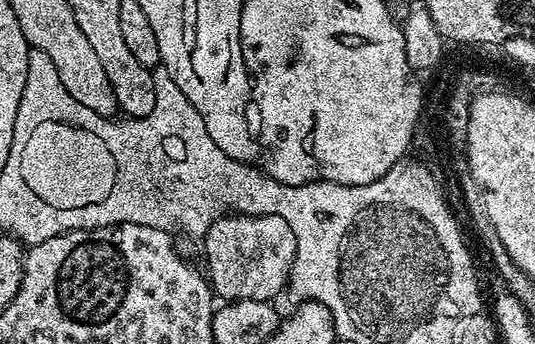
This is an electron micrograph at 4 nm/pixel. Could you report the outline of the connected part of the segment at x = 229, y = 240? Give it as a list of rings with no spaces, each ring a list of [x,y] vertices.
[[[233,212],[231,215],[222,215],[203,234],[204,251],[208,255],[208,269],[206,276],[210,282],[210,288],[217,298],[225,302],[245,301],[272,301],[284,289],[288,276],[294,273],[296,264],[296,240],[294,231],[286,219],[278,215],[258,215],[253,217],[250,213]]]

